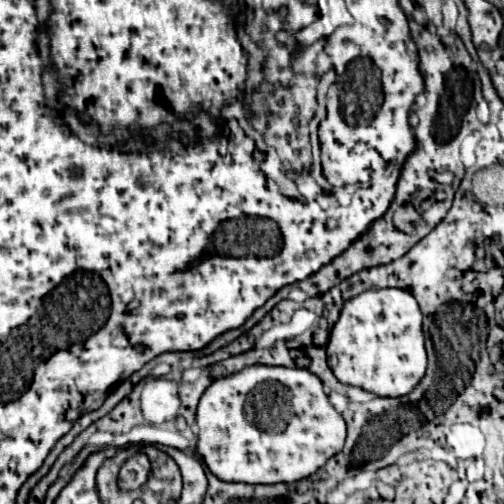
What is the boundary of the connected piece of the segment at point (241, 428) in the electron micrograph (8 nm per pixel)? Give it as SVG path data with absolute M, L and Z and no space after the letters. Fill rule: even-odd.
M254 364L242 368L232 376L218 378L206 388L196 410L198 424L196 448L202 454L210 472L224 482L244 482L244 484L298 482L310 478L344 446L344 420L328 404L330 402L322 390L320 378L312 376L308 370Z

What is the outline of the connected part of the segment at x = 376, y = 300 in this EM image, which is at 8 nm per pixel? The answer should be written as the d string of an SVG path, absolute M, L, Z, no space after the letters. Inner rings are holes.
M378 288L350 298L344 302L340 318L330 332L326 354L330 370L342 384L362 388L382 398L410 394L422 380L428 362L422 314L414 296L400 288Z

